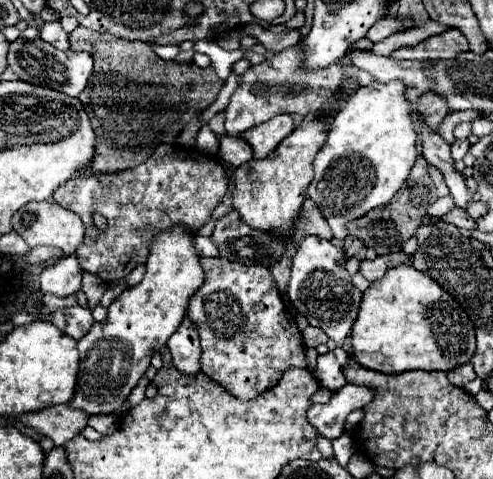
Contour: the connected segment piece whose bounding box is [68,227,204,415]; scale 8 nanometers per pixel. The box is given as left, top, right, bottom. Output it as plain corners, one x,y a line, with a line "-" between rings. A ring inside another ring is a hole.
184,227
160,233
150,249
144,279
138,285
124,289
108,307
106,321
94,323
78,341
80,371
74,397
68,403
70,407
90,415
116,415
118,409
122,409
128,393
150,365
150,353
156,353
166,345
186,315
188,299
204,281
204,271
192,239
194,235

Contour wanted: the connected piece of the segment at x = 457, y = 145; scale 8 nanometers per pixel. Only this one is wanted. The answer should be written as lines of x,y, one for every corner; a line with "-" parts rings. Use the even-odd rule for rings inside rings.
456,139
456,141
452,143
452,157
454,157
456,161
460,161
460,159
468,153
468,147
470,147
470,141
468,141
468,139

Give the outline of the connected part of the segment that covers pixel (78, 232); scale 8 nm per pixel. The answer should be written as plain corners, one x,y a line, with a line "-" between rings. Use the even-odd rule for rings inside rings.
40,201
40,203
24,205
12,217
12,227
30,247
54,245
54,247
60,247
66,255
74,253
78,249
78,245
82,243
82,239
84,239
84,223
82,223
82,219
76,213
66,211
64,207
60,207
56,201

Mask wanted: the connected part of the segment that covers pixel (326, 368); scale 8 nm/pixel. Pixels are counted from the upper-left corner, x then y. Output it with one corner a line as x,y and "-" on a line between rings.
332,351
326,353
326,355
318,355
316,367
314,367
314,375
322,383
322,387
326,387
330,391
336,391
342,385
346,385
342,369
340,369
340,365
338,365
338,361
336,361

